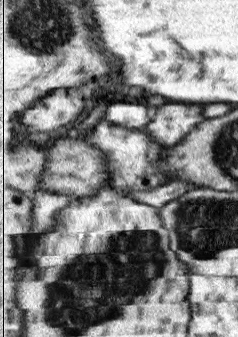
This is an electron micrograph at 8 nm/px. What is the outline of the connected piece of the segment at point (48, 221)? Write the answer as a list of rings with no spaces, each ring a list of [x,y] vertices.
[[[37,191],[33,195],[33,224],[30,236],[48,233],[54,226],[57,213],[65,210],[74,199],[77,197]]]

